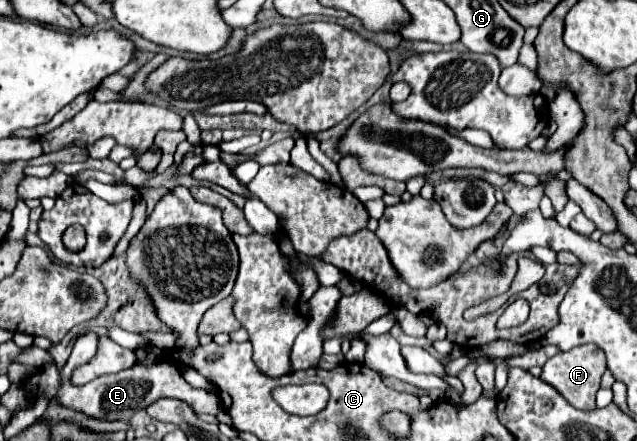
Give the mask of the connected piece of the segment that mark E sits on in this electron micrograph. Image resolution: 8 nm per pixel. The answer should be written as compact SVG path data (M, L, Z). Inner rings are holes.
M97 333L81 335L77 339L77 343L73 347L73 353L71 353L61 373L57 373L55 363L53 365L45 365L33 377L29 377L29 381L25 381L25 389L31 393L31 397L39 397L39 395L57 397L63 405L69 405L69 407L81 409L81 411L85 411L89 415L105 417L105 419L129 419L135 411L145 409L147 405L151 405L153 401L157 401L161 397L173 397L173 399L187 401L197 415L199 413L218 415L223 411L218 395L211 395L205 389L191 387L183 379L179 367L173 361L169 361L169 359L157 361L151 367L133 365L129 369L123 369L121 373L107 373L107 375L99 375L97 379L93 379L93 381L89 381L85 385L73 385L71 383L71 375L73 375L74 369L84 364L84 362L89 362L95 356L97 345L99 345L99 335Z

